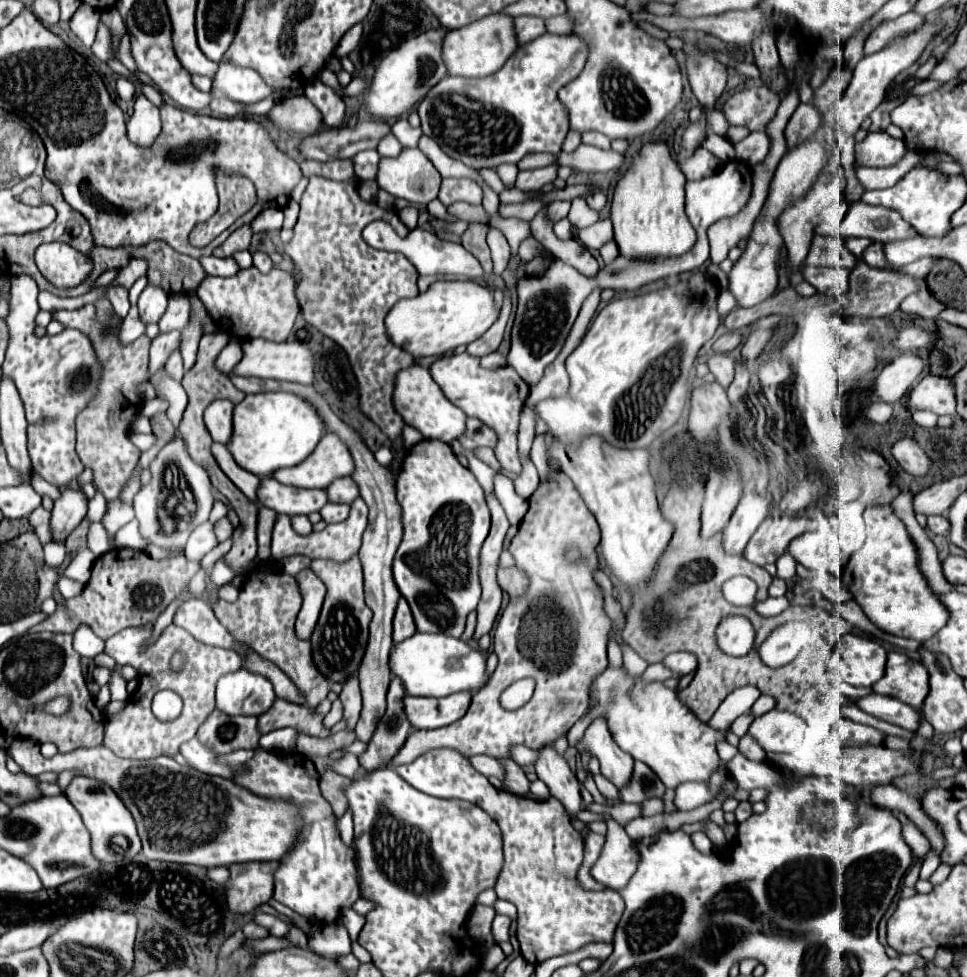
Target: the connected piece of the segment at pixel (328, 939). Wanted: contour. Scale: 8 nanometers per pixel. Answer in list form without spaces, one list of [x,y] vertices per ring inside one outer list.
[[[333,921],[329,925],[319,927],[311,937],[309,937],[309,947],[317,955],[327,955],[331,959],[339,955],[351,953],[351,939],[341,921]]]

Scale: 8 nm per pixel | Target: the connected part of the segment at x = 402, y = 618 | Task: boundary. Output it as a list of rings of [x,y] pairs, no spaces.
[[[401,597],[397,603],[397,609],[395,609],[395,617],[393,617],[393,643],[395,645],[401,643],[403,639],[411,637],[415,631],[417,631],[417,627],[415,627],[411,609],[409,609],[407,601]]]

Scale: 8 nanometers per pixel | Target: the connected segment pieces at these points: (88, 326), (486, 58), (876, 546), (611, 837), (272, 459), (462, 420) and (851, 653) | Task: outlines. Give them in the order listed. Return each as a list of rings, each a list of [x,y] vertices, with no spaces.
[[[85,305],[81,309],[73,309],[73,311],[61,310],[53,315],[53,318],[59,321],[63,327],[67,329],[79,329],[81,333],[85,333],[91,343],[93,343],[93,349],[97,353],[97,359],[101,363],[101,379],[99,379],[99,387],[97,387],[97,395],[89,401],[89,405],[81,411],[81,415],[77,417],[77,455],[79,459],[93,469],[93,485],[99,487],[103,491],[105,497],[117,497],[121,487],[127,483],[127,479],[131,477],[131,471],[135,469],[137,465],[137,459],[141,455],[141,451],[129,441],[129,427],[131,427],[131,421],[133,417],[139,413],[141,409],[141,397],[137,395],[135,387],[141,383],[141,381],[147,381],[149,373],[147,373],[147,365],[149,365],[149,339],[147,335],[139,337],[133,345],[129,347],[123,347],[119,343],[119,335],[117,339],[107,339],[107,335],[103,335],[103,331],[99,331],[99,323],[95,323],[95,307],[93,305]]]
[[[489,15],[467,27],[447,31],[447,35],[443,39],[441,57],[447,67],[449,77],[481,79],[481,77],[487,77],[491,73],[499,71],[499,67],[503,67],[503,63],[509,59],[509,55],[515,49],[517,49],[517,43],[515,43],[515,35],[513,35],[513,19],[507,15]]]
[[[891,505],[867,507],[863,519],[867,525],[867,539],[847,563],[847,583],[853,599],[879,629],[919,643],[929,641],[947,625],[951,615],[939,595],[931,591],[931,585],[919,567],[917,545]]]
[[[601,813],[607,823],[607,843],[603,855],[591,869],[591,875],[601,881],[609,889],[625,887],[637,867],[637,851],[633,839],[625,833],[625,829],[609,815]]]
[[[287,391],[247,395],[239,405],[235,405],[233,421],[235,437],[227,449],[243,469],[255,473],[257,477],[267,477],[281,467],[303,463],[327,433],[327,425],[319,411],[315,411],[315,405]]]
[[[421,365],[409,367],[407,371],[399,373],[399,379],[397,379],[397,385],[395,385],[395,405],[399,407],[399,413],[403,415],[405,423],[419,429],[425,439],[441,439],[445,443],[451,443],[467,431],[465,411],[459,409],[457,405],[453,405],[445,397],[441,387],[431,377],[429,369],[421,367]]]
[[[843,635],[833,653],[833,671],[853,687],[871,687],[885,673],[887,651],[871,641],[857,635]]]

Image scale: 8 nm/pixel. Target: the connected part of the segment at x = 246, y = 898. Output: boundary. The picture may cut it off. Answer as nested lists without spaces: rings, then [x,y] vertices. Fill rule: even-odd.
[[[251,861],[251,863],[235,863],[231,865],[231,879],[227,885],[227,907],[235,913],[251,913],[259,905],[267,903],[273,897],[273,875],[279,867],[279,861]]]

